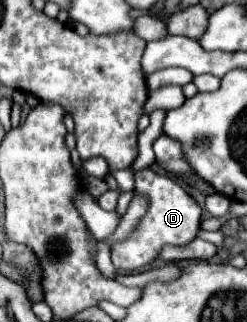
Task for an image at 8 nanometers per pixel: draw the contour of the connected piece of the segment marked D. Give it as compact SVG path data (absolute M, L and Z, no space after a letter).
M142 169L136 173L136 189L138 193L146 195L150 199L150 207L146 217L140 221L140 225L132 231L132 235L114 245L112 253L112 263L116 269L124 271L136 271L150 261L156 259L160 249L164 245L186 245L190 243L200 229L200 217L202 217L202 207L184 191L184 187L174 181L168 175L158 175L152 169Z

